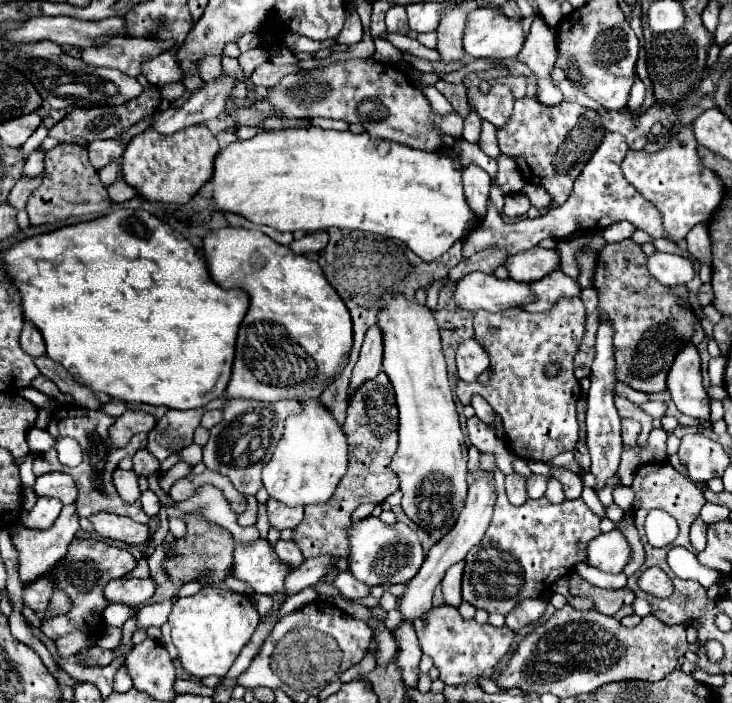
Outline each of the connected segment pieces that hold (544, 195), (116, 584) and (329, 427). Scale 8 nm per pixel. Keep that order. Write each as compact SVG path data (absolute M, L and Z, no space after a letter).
M527 183L527 185L523 187L523 195L527 195L529 201L531 201L531 205L537 207L537 209L545 209L545 207L549 207L549 205L553 203L551 195L549 195L543 187L539 187L539 185Z
M115 579L107 583L105 597L109 605L123 603L129 607L137 607L145 601L149 601L155 593L155 581L153 579Z
M307 399L305 401L305 411L297 417L289 417L285 421L285 433L281 441L275 447L273 459L263 467L263 485L269 493L271 499L281 501L285 505L317 505L325 503L331 499L337 483L347 471L347 437L343 429L337 425L337 421L319 405L319 399Z

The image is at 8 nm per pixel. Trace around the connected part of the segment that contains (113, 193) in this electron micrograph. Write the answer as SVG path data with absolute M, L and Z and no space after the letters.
M117 179L109 189L109 199L113 201L113 203L123 203L123 201L129 201L131 197L135 197L137 193L135 193L135 189L131 189L125 181L121 181L121 179Z

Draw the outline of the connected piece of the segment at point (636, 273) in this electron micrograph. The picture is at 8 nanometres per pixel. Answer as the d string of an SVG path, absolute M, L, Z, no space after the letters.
M631 239L603 247L597 257L595 289L599 295L599 309L609 315L615 327L613 347L617 379L649 395L665 391L671 361L675 353L683 349L683 343L691 343L695 333L693 325L701 313L697 307L685 307L685 303L689 303L689 289L683 285L659 285L647 271L647 255Z

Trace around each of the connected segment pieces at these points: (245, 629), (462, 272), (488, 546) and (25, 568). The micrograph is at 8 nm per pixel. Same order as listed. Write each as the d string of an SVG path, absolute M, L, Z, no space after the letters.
M201 587L193 597L179 599L169 615L171 639L179 651L179 661L185 671L197 679L217 675L223 677L241 649L249 643L255 627L259 625L259 613L247 595L223 587Z
M487 249L483 253L477 253L477 255L469 257L469 259L463 259L455 269L451 269L449 281L457 283L457 281L461 281L461 277L465 277L471 271L487 271L487 273L493 273L497 267L503 265L503 259L505 257L507 257L507 253L505 251L501 253L499 249L495 249L495 251L493 249Z
M499 469L493 471L493 481L497 493L493 519L481 543L465 557L461 593L463 601L475 609L507 615L523 599L541 597L549 583L569 575L575 565L587 563L585 549L589 541L601 533L601 517L597 517L583 499L565 499L561 505L553 505L547 497L541 497L527 499L525 505L515 507L505 495L503 473Z
M67 505L67 507L61 509L61 515L55 521L55 525L51 529L47 529L47 531L31 531L27 527L21 527L21 529L13 531L11 533L11 541L13 541L13 545L15 545L17 553L19 553L17 567L19 567L21 585L29 585L29 583L35 581L35 577L47 575L53 569L53 565L61 557L65 557L67 547L75 539L77 529L79 529L79 515L75 513L75 505Z

